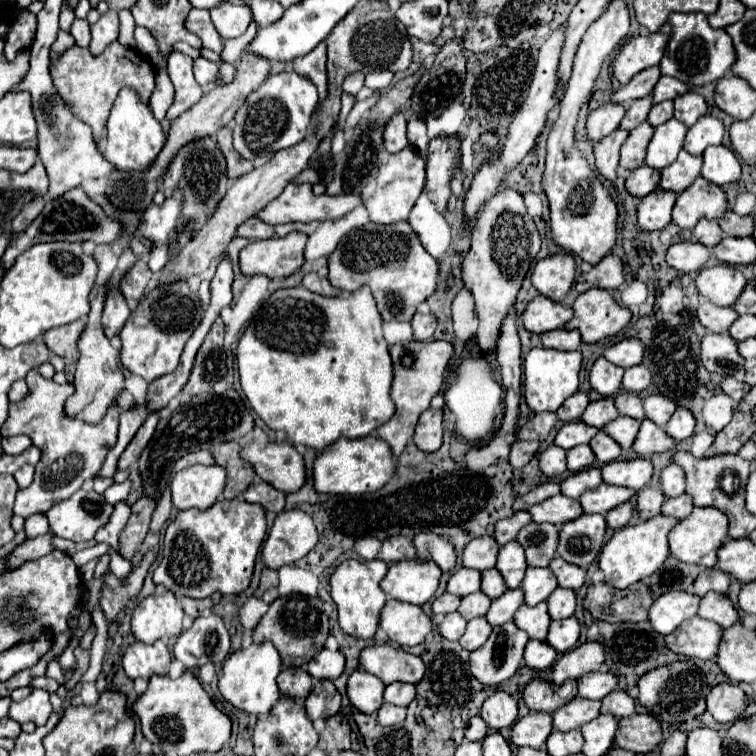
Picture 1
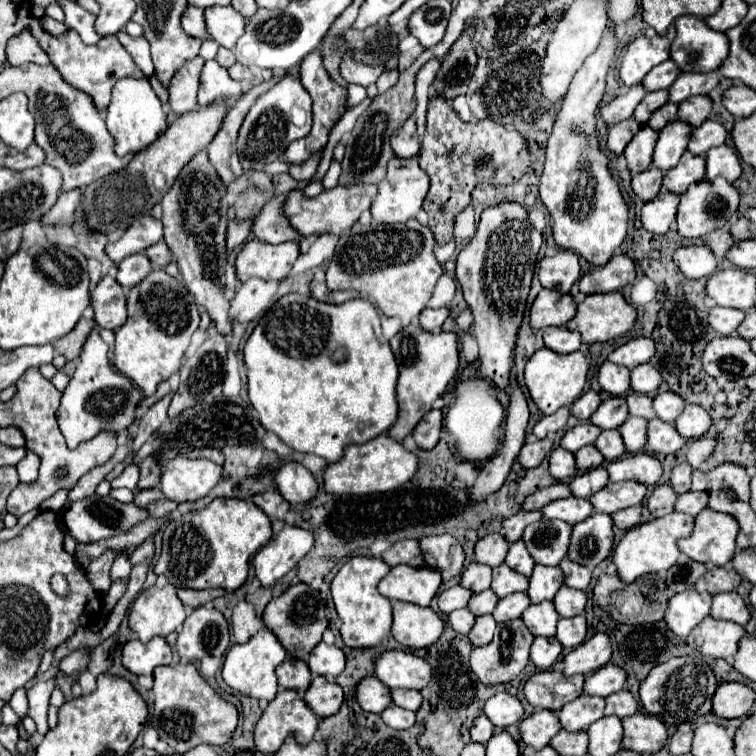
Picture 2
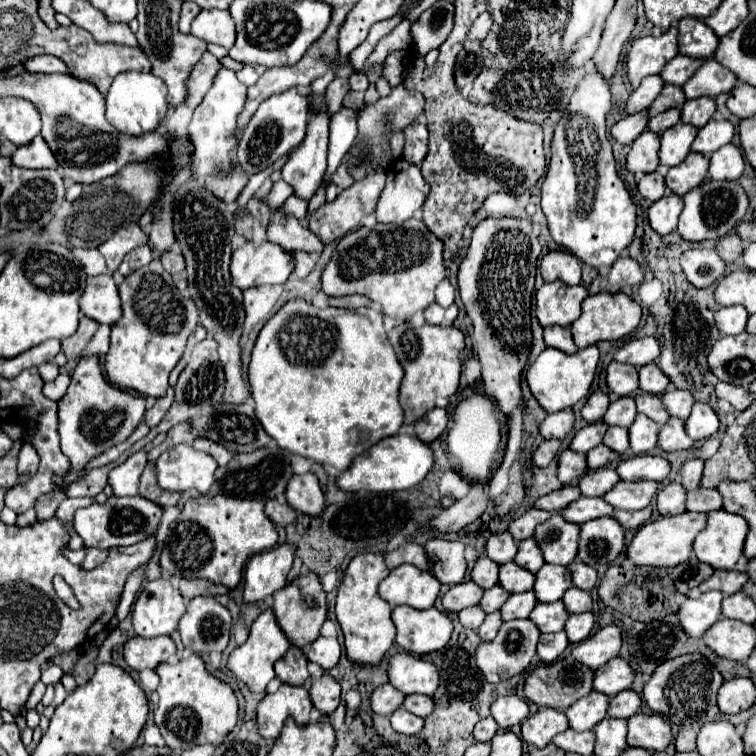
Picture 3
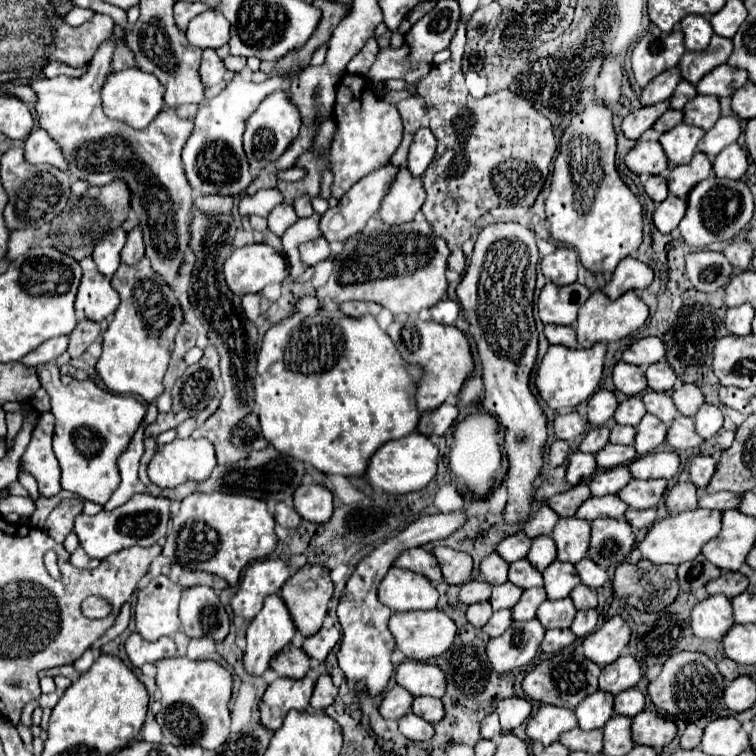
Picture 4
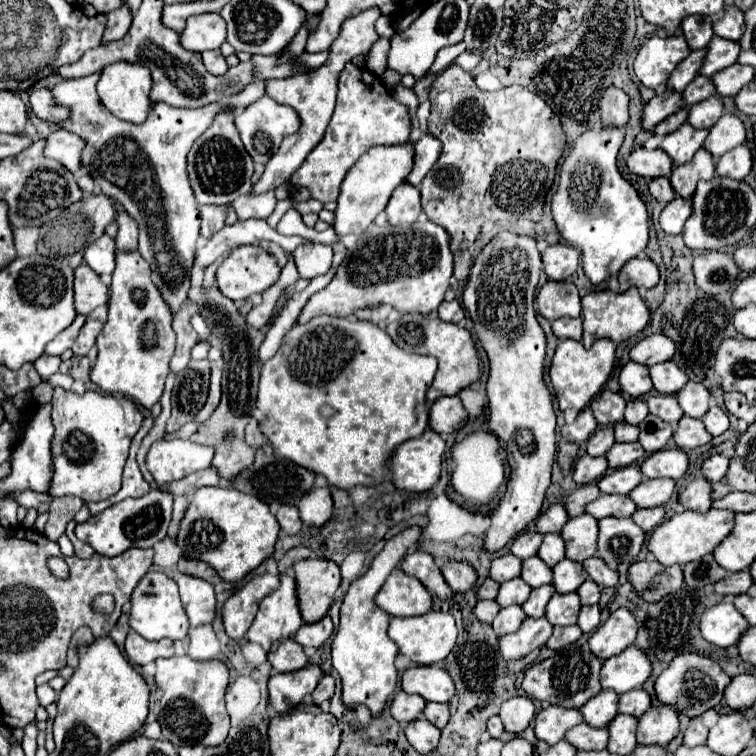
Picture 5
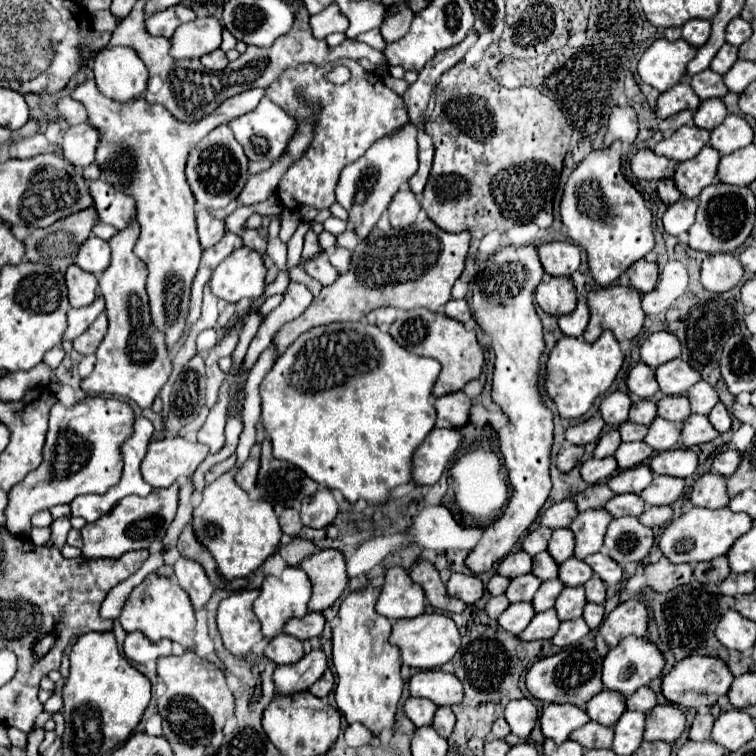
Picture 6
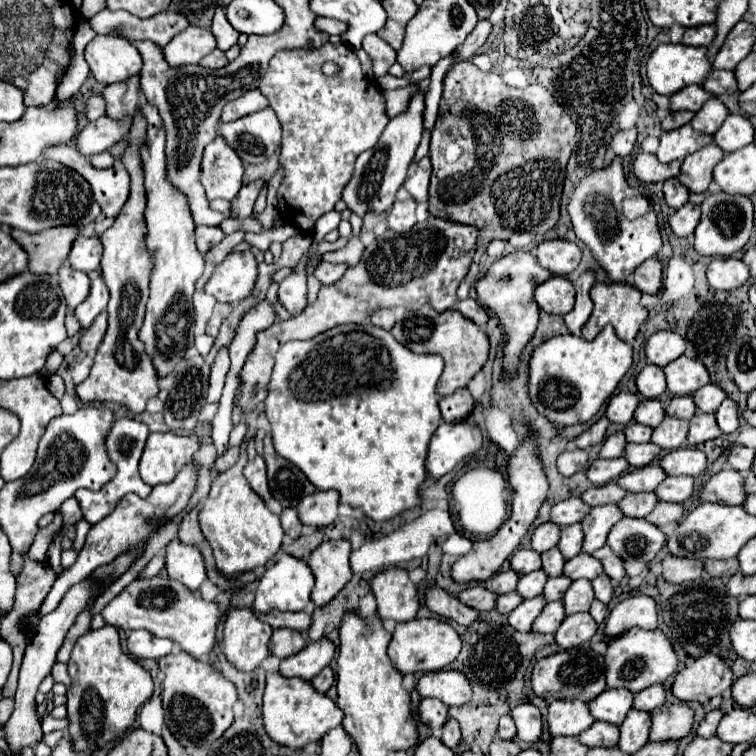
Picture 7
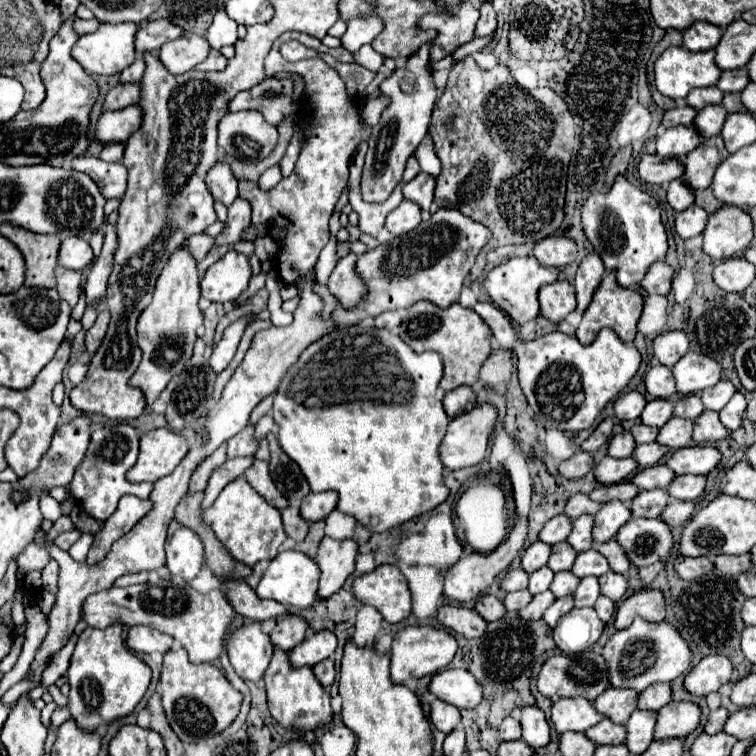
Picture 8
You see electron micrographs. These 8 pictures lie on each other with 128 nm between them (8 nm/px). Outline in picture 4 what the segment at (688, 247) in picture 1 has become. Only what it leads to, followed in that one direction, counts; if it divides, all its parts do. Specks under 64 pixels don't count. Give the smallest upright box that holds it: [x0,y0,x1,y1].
[686,250,732,292]

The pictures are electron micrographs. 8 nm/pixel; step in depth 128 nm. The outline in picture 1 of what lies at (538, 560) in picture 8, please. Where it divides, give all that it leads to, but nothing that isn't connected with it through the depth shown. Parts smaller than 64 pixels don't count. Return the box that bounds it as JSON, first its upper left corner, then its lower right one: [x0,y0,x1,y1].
[446,568,480,596]

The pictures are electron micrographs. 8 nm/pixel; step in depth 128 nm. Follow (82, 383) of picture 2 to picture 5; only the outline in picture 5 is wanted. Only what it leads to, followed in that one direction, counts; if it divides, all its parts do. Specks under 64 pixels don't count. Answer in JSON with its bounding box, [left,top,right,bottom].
[34,356,144,502]

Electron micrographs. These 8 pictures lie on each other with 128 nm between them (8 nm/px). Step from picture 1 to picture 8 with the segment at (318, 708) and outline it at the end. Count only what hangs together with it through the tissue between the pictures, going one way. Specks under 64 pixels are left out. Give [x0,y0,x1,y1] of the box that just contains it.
[312,658,334,688]

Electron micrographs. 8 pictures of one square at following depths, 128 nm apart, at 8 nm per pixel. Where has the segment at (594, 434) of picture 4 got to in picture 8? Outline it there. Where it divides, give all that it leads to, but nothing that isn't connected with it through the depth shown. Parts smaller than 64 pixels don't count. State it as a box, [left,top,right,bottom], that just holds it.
[608,432,636,458]

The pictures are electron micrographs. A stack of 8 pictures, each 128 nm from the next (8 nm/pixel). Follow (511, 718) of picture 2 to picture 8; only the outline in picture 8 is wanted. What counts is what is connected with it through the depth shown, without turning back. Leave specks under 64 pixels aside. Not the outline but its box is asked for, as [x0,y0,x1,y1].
[522,706,550,748]

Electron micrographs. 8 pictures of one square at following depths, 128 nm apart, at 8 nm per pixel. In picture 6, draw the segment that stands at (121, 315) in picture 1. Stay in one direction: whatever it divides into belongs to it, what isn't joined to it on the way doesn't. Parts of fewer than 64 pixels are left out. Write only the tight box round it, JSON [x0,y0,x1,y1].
[66,264,98,308]

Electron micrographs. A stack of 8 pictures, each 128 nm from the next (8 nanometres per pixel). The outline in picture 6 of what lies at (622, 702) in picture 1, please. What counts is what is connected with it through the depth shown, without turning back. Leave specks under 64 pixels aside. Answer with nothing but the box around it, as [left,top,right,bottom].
[626,688,656,712]

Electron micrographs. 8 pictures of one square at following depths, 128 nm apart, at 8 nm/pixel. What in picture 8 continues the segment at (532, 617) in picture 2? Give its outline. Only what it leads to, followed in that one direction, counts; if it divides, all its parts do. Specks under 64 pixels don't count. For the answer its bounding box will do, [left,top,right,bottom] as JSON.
[574,576,600,608]

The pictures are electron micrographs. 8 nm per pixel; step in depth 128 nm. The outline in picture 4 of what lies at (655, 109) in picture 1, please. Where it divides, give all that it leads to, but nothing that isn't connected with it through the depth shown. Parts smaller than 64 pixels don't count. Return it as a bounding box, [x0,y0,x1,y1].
[652,110,682,132]

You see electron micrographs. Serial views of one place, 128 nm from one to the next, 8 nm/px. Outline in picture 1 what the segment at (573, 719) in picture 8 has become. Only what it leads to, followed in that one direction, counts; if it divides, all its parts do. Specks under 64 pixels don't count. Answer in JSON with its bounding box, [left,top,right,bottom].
[510,712,552,748]

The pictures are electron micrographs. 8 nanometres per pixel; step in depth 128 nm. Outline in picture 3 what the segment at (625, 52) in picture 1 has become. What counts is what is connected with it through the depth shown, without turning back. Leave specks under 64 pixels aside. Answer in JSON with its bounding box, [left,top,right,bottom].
[626,26,678,88]

